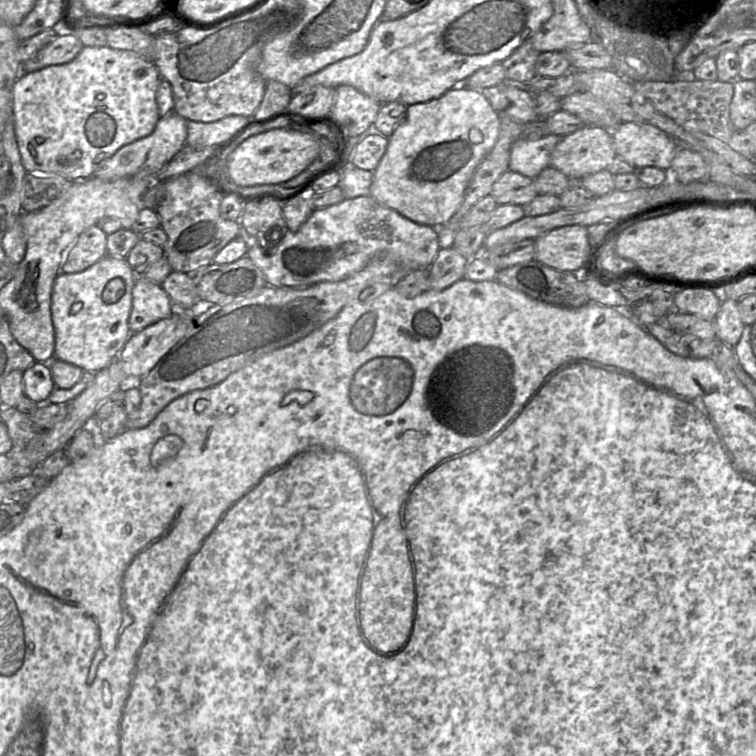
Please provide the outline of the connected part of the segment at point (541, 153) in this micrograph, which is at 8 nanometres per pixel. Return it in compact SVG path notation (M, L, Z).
M546 135L540 139L519 138L511 147L509 170L534 179L550 166L550 156L564 136Z

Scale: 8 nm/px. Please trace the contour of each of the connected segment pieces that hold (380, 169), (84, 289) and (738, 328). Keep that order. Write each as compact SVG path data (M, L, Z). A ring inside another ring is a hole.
M453 86L439 98L424 103L418 103L407 106L406 118L394 130L388 138L387 149L381 158L378 166L373 171L373 179L370 186L369 196L386 207L398 212L405 218L421 225L433 228L443 227L450 221L462 204L468 185L474 175L474 172L482 162L483 158L490 152L496 144L500 133L500 117L492 108L490 102L479 91L480 89L470 89L468 87Z
M109 254L82 272L60 272L51 295L54 359L73 364L87 373L99 372L117 359L131 335L128 319L137 277L126 258Z
M723 299L714 323L716 337L734 348L745 327L740 317L738 301Z

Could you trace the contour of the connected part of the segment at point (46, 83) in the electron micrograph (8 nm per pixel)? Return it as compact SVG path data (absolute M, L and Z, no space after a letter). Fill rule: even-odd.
M84 46L68 63L21 73L12 90L12 118L22 164L27 173L56 174L69 181L93 177L99 166L120 148L152 133L160 119L156 103L160 77L151 60L108 46Z

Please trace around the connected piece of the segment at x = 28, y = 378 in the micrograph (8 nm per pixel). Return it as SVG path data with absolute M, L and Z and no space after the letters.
M36 361L23 372L24 396L35 403L46 403L55 388L49 363Z

